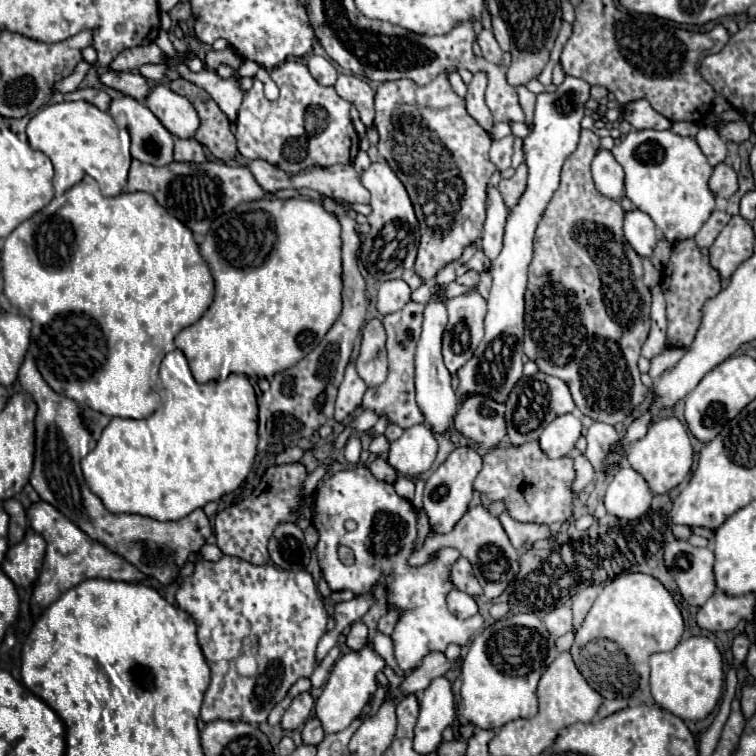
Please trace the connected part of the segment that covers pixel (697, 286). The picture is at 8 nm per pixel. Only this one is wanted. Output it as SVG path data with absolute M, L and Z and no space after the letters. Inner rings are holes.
M692 238L674 244L672 258L662 276L662 290L668 304L666 306L666 318L668 318L666 342L672 348L686 348L692 344L694 334L698 330L704 302L722 290L722 280L718 276L718 270L710 266L710 258L698 250Z

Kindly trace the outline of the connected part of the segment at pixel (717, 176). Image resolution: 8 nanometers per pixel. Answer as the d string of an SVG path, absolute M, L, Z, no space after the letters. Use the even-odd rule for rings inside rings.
M718 164L714 168L710 178L710 190L714 192L714 196L720 196L720 198L730 198L738 190L736 172L732 170L732 166Z

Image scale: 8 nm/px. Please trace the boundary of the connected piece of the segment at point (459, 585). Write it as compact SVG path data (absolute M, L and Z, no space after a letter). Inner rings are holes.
M458 558L452 568L450 568L450 576L448 580L454 584L456 590L462 590L470 596L478 596L482 594L482 588L476 580L476 576L472 574L472 564L466 560L466 558Z

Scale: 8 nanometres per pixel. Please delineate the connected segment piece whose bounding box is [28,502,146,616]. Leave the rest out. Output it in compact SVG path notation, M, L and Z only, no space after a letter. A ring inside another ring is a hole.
M48 502L32 504L32 508L28 510L28 518L30 518L30 526L34 528L34 532L42 534L44 540L48 542L46 558L44 558L34 594L30 598L32 616L38 616L40 610L48 608L54 600L58 600L58 596L62 596L62 592L74 588L76 584L80 584L88 578L106 578L106 580L122 580L122 582L134 582L134 580L146 578L142 572L138 572L138 568L134 568L126 560L122 560L116 552L110 552L104 544L98 544L96 540L90 540L90 536L86 536L74 522L70 522L66 516L62 516Z

